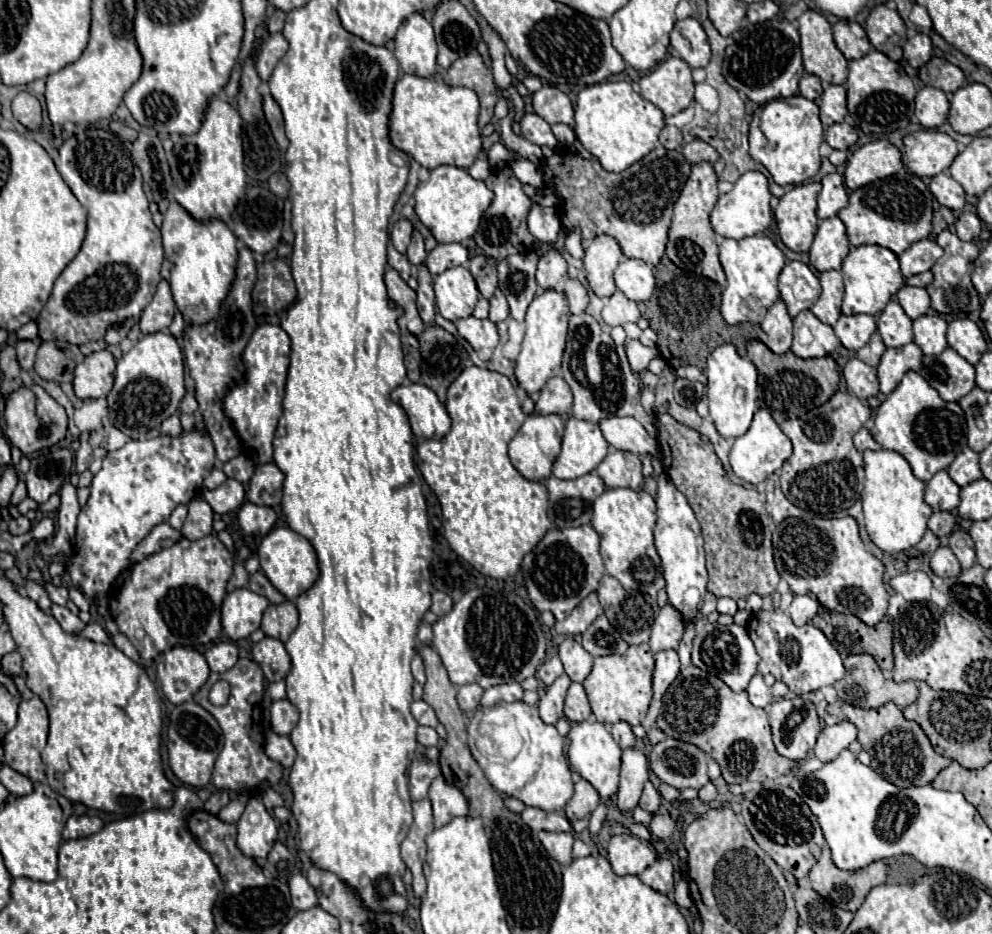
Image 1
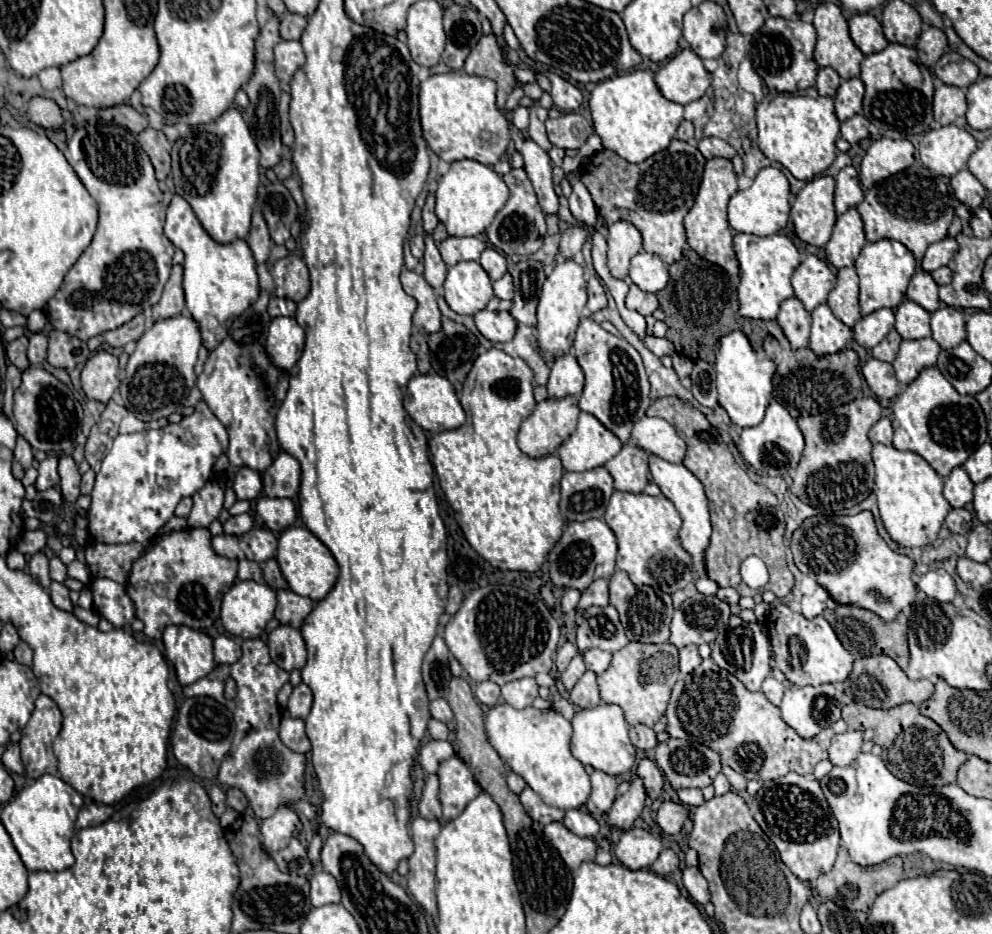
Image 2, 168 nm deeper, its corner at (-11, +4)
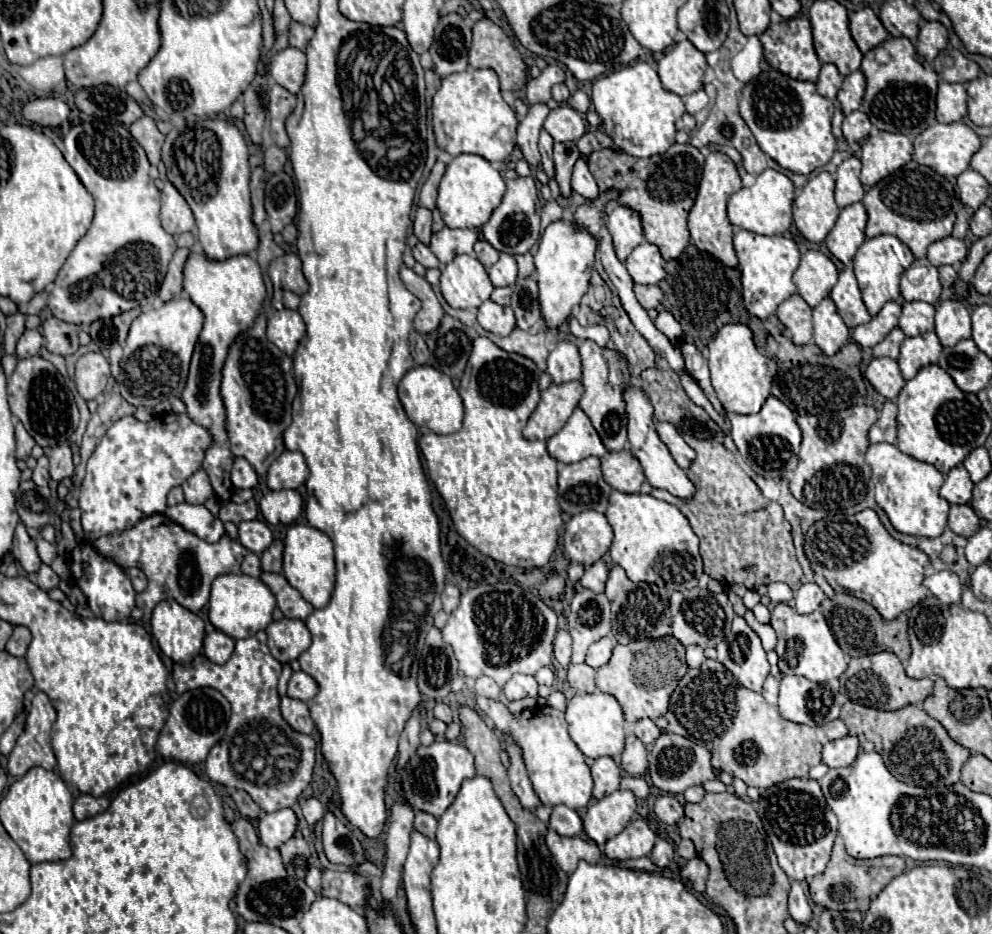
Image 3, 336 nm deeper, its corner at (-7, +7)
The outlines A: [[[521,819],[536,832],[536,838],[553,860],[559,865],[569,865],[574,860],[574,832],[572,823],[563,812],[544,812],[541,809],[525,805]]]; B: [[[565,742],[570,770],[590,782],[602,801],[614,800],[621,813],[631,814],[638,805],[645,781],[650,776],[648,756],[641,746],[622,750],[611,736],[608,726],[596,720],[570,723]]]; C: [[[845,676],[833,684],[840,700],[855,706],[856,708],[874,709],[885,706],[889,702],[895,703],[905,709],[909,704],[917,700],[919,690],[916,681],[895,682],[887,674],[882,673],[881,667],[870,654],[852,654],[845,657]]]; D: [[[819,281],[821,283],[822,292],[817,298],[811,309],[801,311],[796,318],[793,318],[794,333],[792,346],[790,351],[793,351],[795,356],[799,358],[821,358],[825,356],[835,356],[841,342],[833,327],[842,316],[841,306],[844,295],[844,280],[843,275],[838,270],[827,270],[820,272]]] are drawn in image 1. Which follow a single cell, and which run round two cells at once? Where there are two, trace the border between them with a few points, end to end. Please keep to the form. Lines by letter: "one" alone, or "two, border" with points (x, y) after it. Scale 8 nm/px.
A: two, border (572, 832), (539, 830), (536, 833)
B: two, border (622, 750), (619, 779), (614, 800)
C: one
D: two, border (809, 309), (823, 322), (828, 323), (832, 327)

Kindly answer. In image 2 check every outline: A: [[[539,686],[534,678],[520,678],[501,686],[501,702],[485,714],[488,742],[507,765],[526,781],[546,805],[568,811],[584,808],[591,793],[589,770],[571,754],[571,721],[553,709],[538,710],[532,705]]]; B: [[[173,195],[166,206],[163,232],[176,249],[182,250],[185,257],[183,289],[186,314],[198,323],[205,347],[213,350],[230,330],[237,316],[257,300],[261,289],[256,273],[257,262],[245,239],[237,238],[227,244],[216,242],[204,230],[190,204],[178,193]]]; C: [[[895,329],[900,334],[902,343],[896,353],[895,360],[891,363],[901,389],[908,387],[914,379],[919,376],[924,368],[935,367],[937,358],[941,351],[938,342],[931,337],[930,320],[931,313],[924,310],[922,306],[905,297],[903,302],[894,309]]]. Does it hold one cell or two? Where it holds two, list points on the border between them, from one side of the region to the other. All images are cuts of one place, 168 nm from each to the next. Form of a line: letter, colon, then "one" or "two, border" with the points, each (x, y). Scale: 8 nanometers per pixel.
A: two, border (501, 702), (506, 702), (517, 709), (531, 705)
B: one
C: two, border (930, 337), (916, 339), (903, 340)

